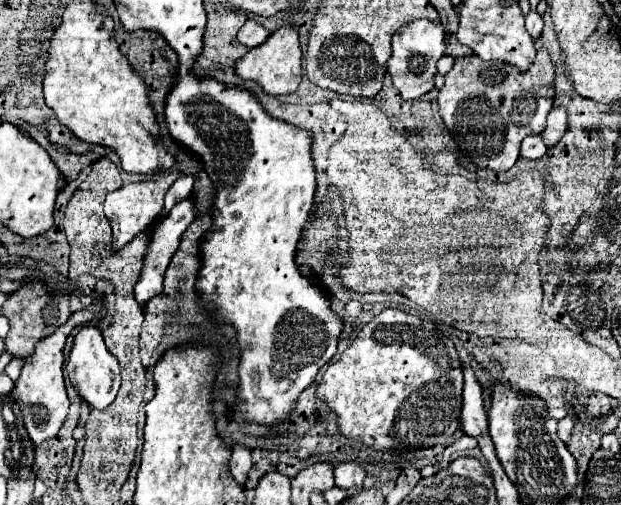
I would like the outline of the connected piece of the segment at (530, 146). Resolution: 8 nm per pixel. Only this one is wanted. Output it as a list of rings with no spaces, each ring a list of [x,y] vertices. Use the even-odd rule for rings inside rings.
[[[529,136],[529,138],[525,138],[523,144],[521,144],[521,158],[537,160],[537,158],[541,158],[545,152],[547,152],[547,146],[545,146],[545,142],[543,142],[539,136]]]

